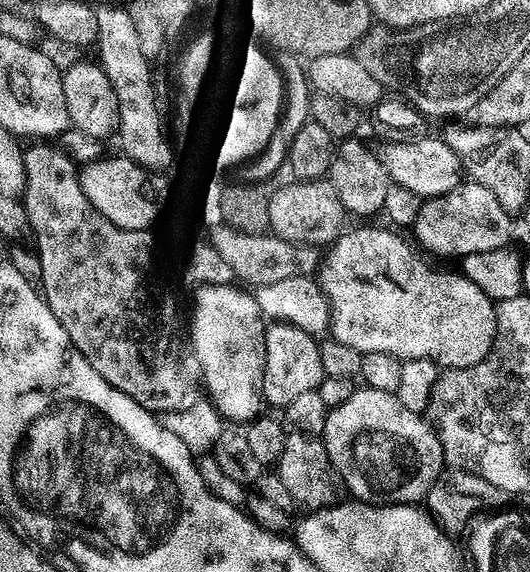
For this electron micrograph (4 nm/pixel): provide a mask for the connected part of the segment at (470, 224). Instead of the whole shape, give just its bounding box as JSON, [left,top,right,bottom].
[415,184,513,260]

